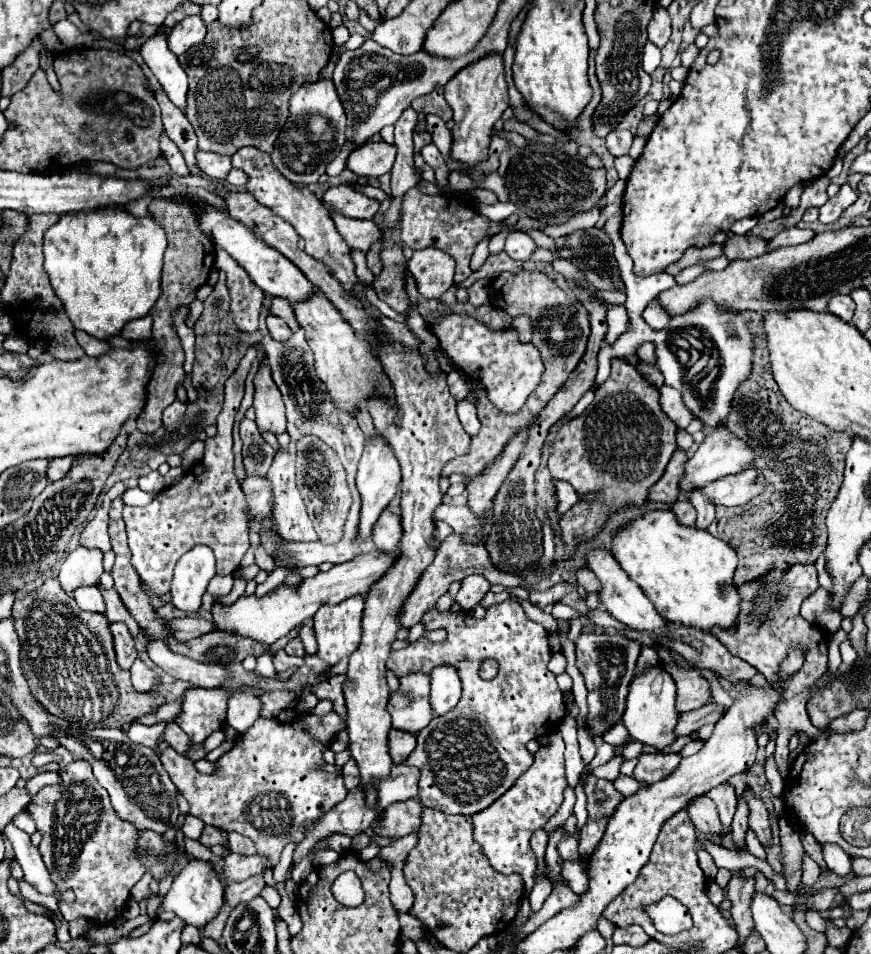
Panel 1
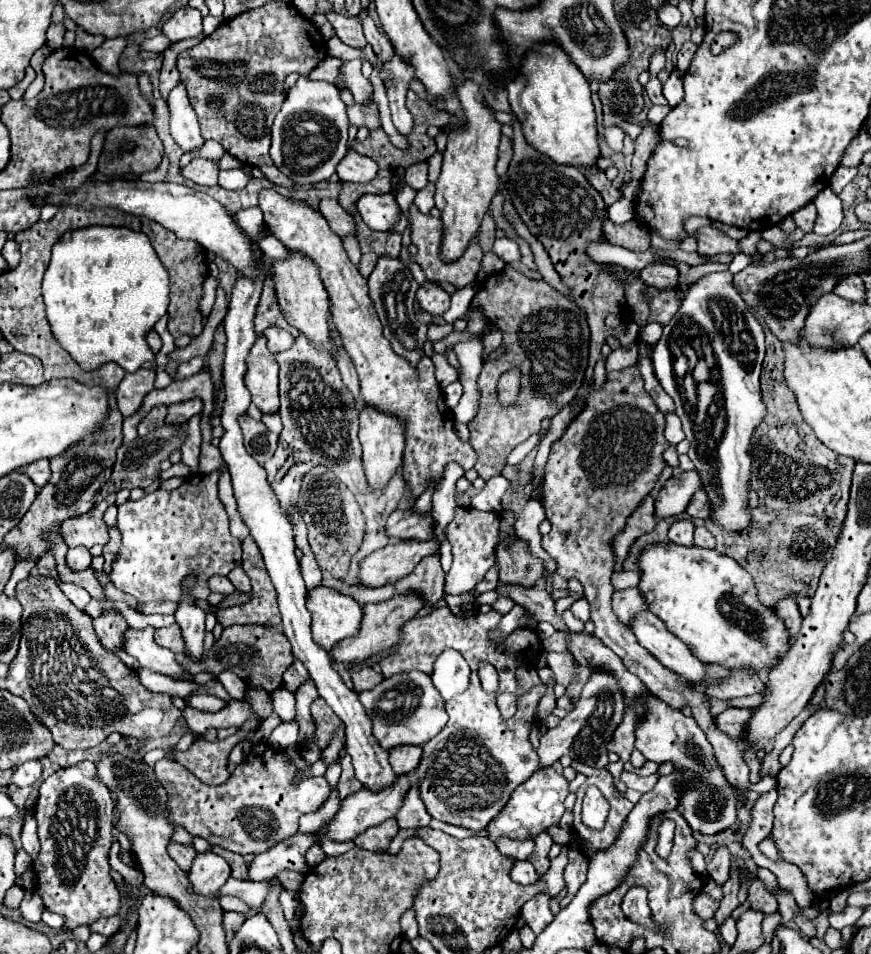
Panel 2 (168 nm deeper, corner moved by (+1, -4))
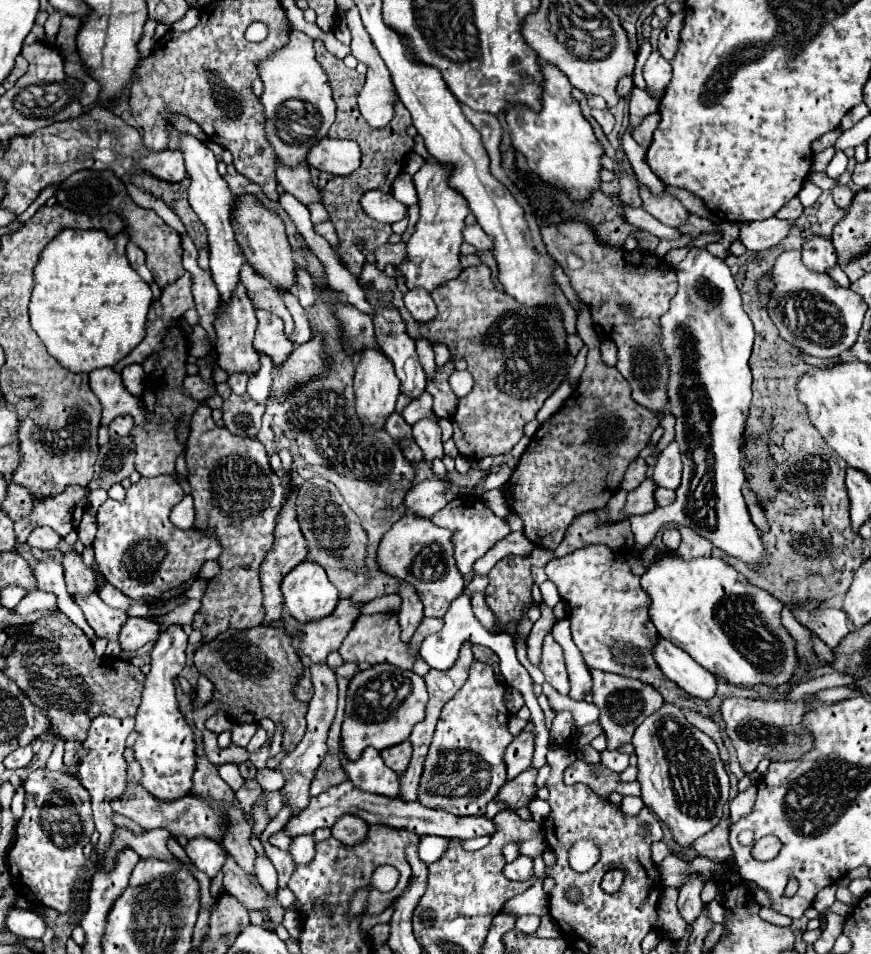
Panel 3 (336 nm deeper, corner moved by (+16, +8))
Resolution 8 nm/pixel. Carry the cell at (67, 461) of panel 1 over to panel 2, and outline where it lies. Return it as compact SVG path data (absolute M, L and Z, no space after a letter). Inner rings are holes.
M37 460L33 464L27 464L23 468L19 468L19 472L25 472L35 486L43 486L47 484L47 480L51 478L51 470L49 470L49 460Z

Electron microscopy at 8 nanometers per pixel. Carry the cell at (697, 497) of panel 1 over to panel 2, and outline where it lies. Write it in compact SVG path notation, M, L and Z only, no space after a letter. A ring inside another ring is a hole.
M705 526L695 528L695 546L699 546L699 548L715 548L715 538L711 536L711 532Z

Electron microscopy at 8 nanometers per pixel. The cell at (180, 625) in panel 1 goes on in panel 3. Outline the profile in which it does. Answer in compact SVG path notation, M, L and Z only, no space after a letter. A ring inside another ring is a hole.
M130 618L120 630L120 644L124 650L142 648L148 642L158 640L160 624L154 618Z

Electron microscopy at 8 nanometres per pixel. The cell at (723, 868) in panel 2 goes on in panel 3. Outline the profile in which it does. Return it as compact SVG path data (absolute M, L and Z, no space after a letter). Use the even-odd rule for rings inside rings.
M700 874L692 876L692 880L688 880L682 888L680 888L680 898L678 898L678 910L684 916L684 920L688 924L692 924L696 920L696 916L702 910L702 900L700 900L700 892L702 892L702 878Z

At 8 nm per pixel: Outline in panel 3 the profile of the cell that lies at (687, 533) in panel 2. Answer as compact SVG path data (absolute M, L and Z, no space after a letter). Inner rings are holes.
M668 528L668 530L664 530L662 540L664 540L664 544L666 544L668 550L676 550L678 544L680 544L680 532L676 528Z

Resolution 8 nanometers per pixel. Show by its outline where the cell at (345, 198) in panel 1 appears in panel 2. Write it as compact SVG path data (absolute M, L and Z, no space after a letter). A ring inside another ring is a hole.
M367 194L359 198L359 214L373 230L389 232L399 222L399 206L393 194Z

